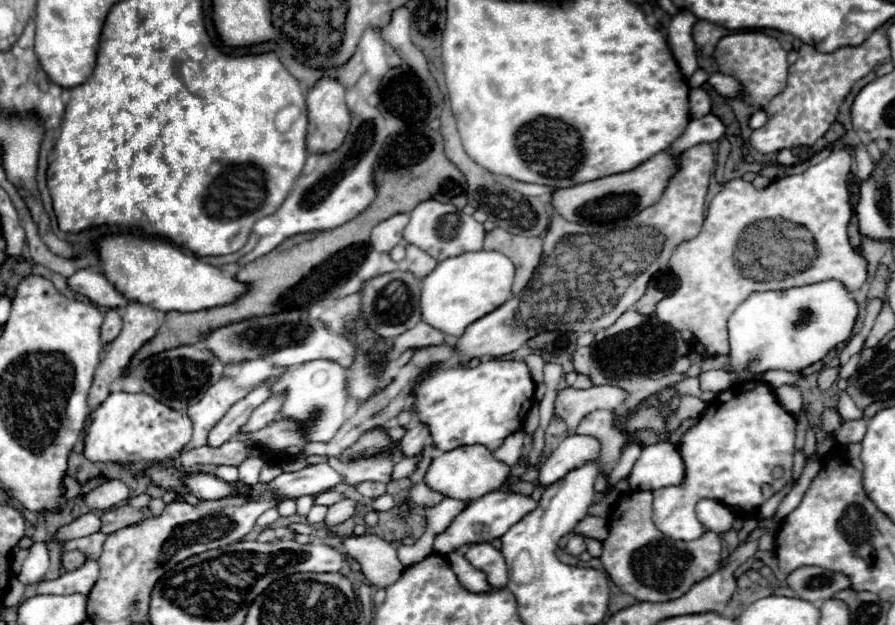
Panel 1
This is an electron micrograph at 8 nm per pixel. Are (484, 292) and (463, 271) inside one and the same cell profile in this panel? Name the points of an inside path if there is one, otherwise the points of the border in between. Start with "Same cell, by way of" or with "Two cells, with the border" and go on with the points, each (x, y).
Same cell, by way of (471, 284)

